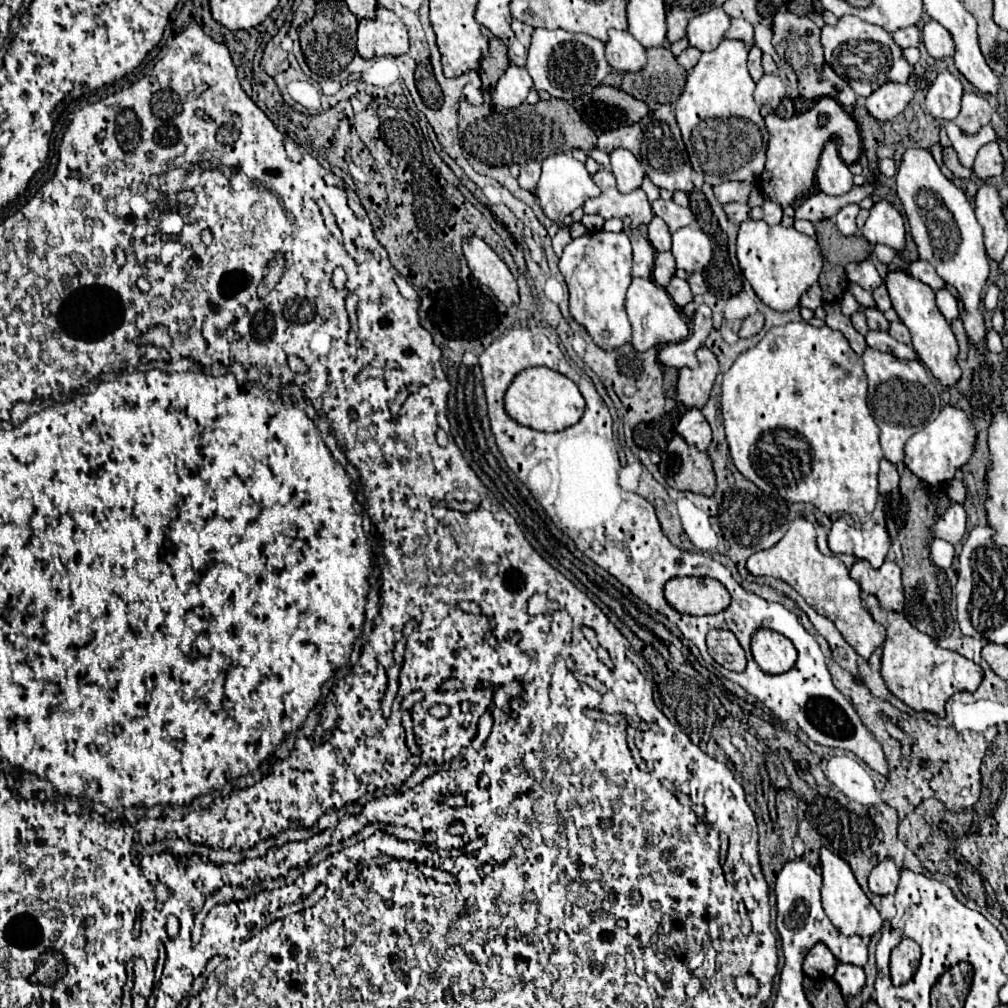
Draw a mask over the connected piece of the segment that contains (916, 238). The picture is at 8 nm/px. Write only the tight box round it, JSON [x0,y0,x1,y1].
[897,148,989,348]

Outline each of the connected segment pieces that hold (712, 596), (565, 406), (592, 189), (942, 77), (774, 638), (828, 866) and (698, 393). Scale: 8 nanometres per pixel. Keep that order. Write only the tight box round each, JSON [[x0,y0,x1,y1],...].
[[665,576,729,616],[503,366,585,432],[535,154,599,222],[925,72,963,120],[751,628,795,674],[821,848,883,940],[677,348,719,408]]

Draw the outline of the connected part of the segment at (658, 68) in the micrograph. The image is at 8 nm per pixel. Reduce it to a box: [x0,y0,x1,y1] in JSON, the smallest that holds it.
[621,46,687,106]

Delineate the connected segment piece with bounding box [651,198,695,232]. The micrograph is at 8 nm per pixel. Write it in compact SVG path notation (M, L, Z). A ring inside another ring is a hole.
M657 198L655 202L651 202L651 208L659 218L665 220L665 224L669 226L671 232L675 232L675 230L679 230L683 226L689 226L695 220L695 216L693 216L693 212L689 208L681 208L673 200L665 202L663 198Z

